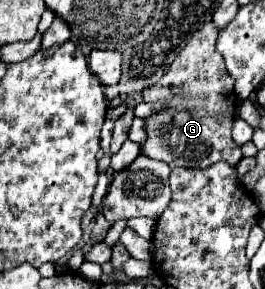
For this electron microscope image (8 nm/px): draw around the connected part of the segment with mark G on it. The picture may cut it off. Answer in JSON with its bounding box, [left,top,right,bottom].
[141,22,243,168]

